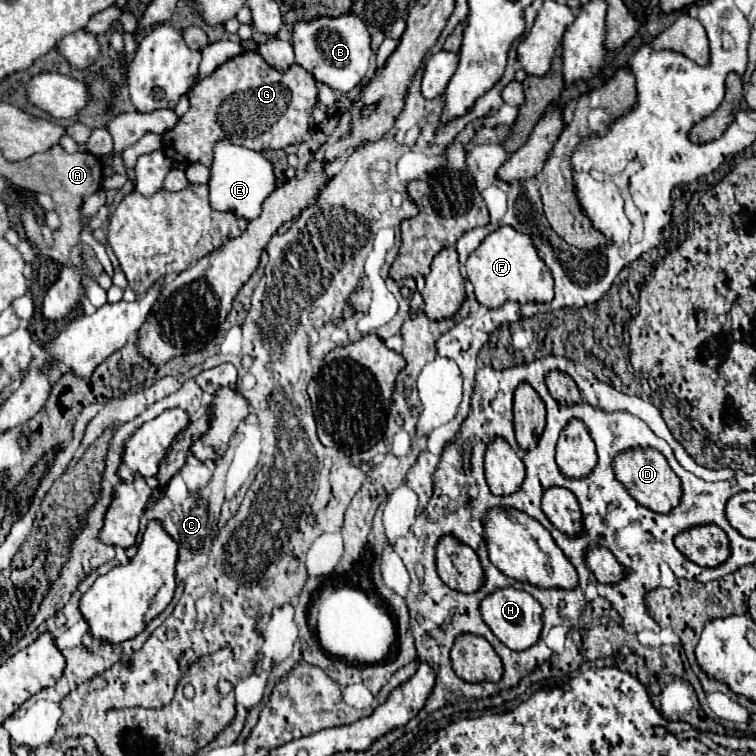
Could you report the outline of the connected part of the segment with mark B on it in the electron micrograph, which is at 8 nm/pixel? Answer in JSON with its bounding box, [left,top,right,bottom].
[293,14,373,92]

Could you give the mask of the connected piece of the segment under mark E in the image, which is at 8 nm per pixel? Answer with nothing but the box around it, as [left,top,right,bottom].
[209,140,277,220]

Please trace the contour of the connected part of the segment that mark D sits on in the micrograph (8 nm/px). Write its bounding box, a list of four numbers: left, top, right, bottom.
[613,448,681,514]

